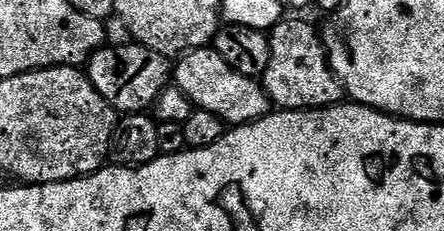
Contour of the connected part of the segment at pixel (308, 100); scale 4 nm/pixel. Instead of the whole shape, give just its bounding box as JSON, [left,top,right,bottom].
[261,16,344,110]

